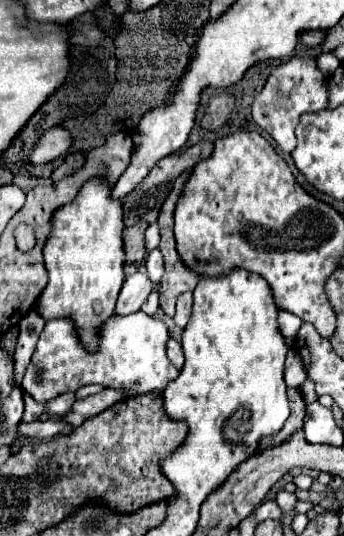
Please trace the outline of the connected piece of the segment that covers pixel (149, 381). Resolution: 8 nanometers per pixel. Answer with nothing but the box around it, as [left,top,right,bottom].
[23,312,179,402]

